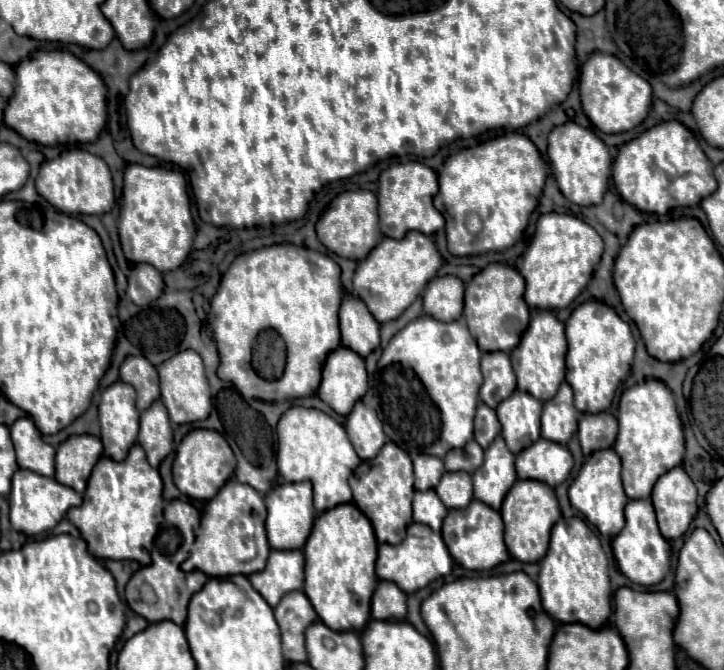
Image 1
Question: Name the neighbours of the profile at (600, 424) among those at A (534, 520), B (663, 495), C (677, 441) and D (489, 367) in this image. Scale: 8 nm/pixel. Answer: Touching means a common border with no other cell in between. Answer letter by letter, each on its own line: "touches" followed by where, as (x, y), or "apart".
A: apart
B: apart
C: touches (617, 423)
D: apart

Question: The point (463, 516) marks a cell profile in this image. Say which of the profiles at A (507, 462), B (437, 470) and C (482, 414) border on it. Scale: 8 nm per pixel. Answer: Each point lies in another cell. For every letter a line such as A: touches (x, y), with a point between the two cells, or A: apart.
A: touches (486, 504)
B: apart
C: apart

